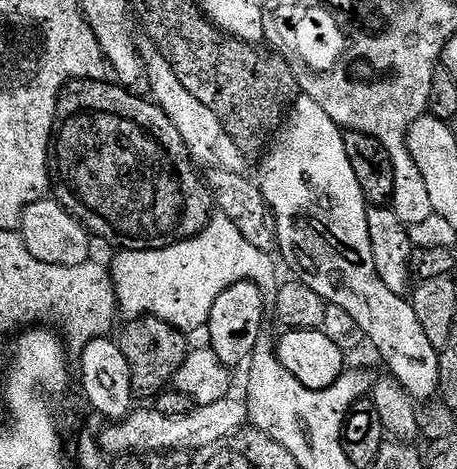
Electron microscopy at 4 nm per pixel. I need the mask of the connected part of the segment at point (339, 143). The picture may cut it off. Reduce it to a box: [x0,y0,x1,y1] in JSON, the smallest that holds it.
[259,94,441,402]

